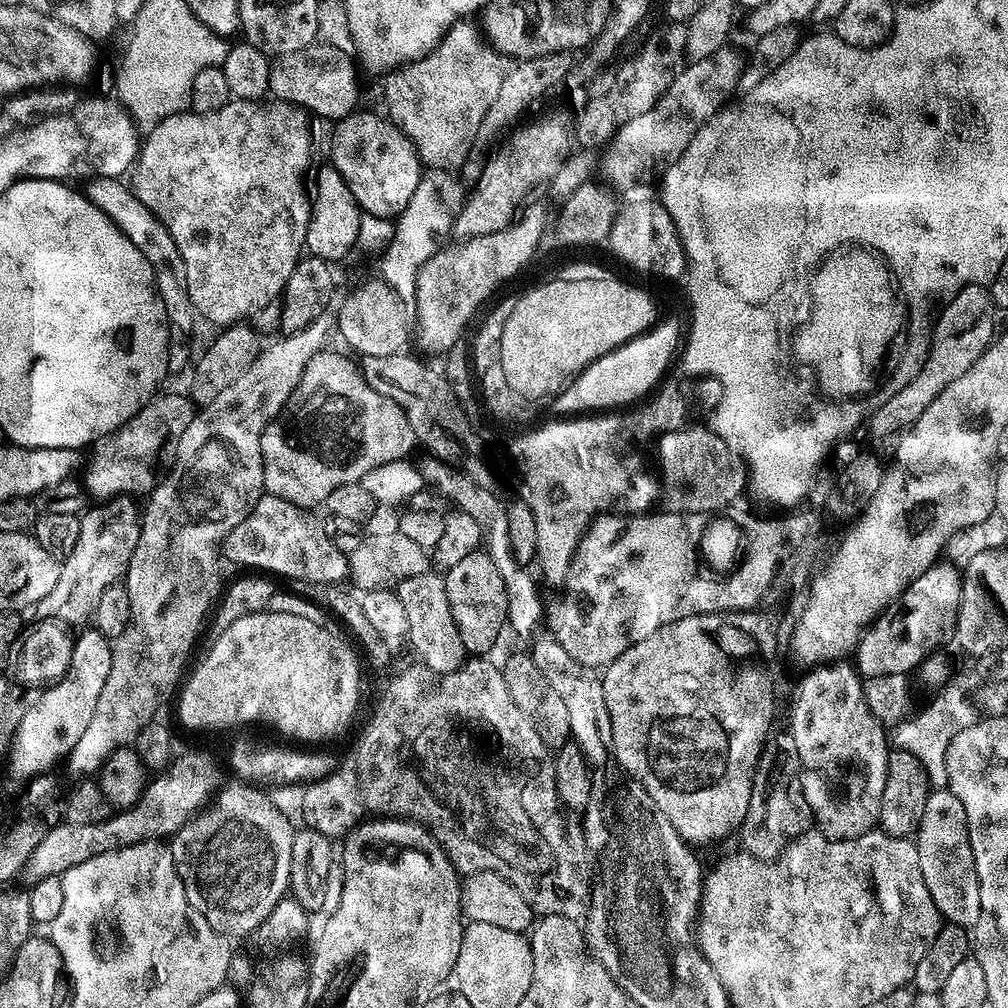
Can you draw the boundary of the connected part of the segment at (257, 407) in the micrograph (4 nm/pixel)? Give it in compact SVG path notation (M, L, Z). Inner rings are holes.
M323 311L304 329L285 335L282 338L284 340L274 341L269 348L267 345L241 371L239 378L226 386L226 390L222 390L222 394L218 394L211 404L201 407L175 437L176 453L172 456L172 465L168 473L165 476L163 473L155 487L147 493L148 505L145 508L143 506L142 519L139 521L140 537L122 580L130 600L128 625L112 644L110 672L106 674L106 684L98 694L90 726L86 726L82 738L78 738L66 756L66 765L72 778L88 778L96 774L92 772L99 773L112 753L131 745L136 735L155 717L152 715L160 704L164 688L185 675L184 659L191 654L196 644L196 635L204 624L208 607L210 612L222 592L220 564L223 542L230 530L234 530L234 526L246 518L249 508L264 492L264 459L260 453L260 445L265 439L264 424L270 423L276 415L277 419L284 412L284 403L302 378L306 362L310 362L315 352L325 347L328 327L334 324L334 316L330 312Z

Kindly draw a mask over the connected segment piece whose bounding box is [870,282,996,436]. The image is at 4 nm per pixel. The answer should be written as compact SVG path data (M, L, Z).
M980 282L968 284L947 301L935 319L932 340L920 371L906 386L893 391L892 396L878 407L870 420L871 428L882 436L897 435L912 426L927 406L955 379L970 370L991 344L996 307L987 287Z

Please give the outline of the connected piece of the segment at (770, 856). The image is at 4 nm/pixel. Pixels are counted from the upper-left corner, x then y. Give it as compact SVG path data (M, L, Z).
M784 734L777 744L769 743L760 753L756 773L750 790L750 806L746 806L746 818L738 829L738 837L743 851L759 860L774 860L788 841L809 831L813 823L812 811L804 797L804 787L800 781L800 759L791 735Z

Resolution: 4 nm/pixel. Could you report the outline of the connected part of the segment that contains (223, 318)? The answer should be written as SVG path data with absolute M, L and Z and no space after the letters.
M233 98L226 106L222 106L222 110L210 114L191 110L170 114L170 118L162 118L162 122L158 122L154 130L150 130L139 145L138 159L134 164L135 194L147 208L152 209L152 213L164 223L166 230L170 230L178 246L178 254L184 263L184 277L188 283L188 296L192 299L192 307L201 317L209 319L210 322L219 326L235 324L259 312L268 303L277 302L296 264L305 255L304 239L308 229L308 219L312 213L310 192L309 189L308 192L304 189L304 175L307 174L308 167L310 167L309 172L313 167L312 128L308 125L308 120L310 121L309 113L299 108L297 104L288 104L284 100L268 98L263 102L257 102Z

